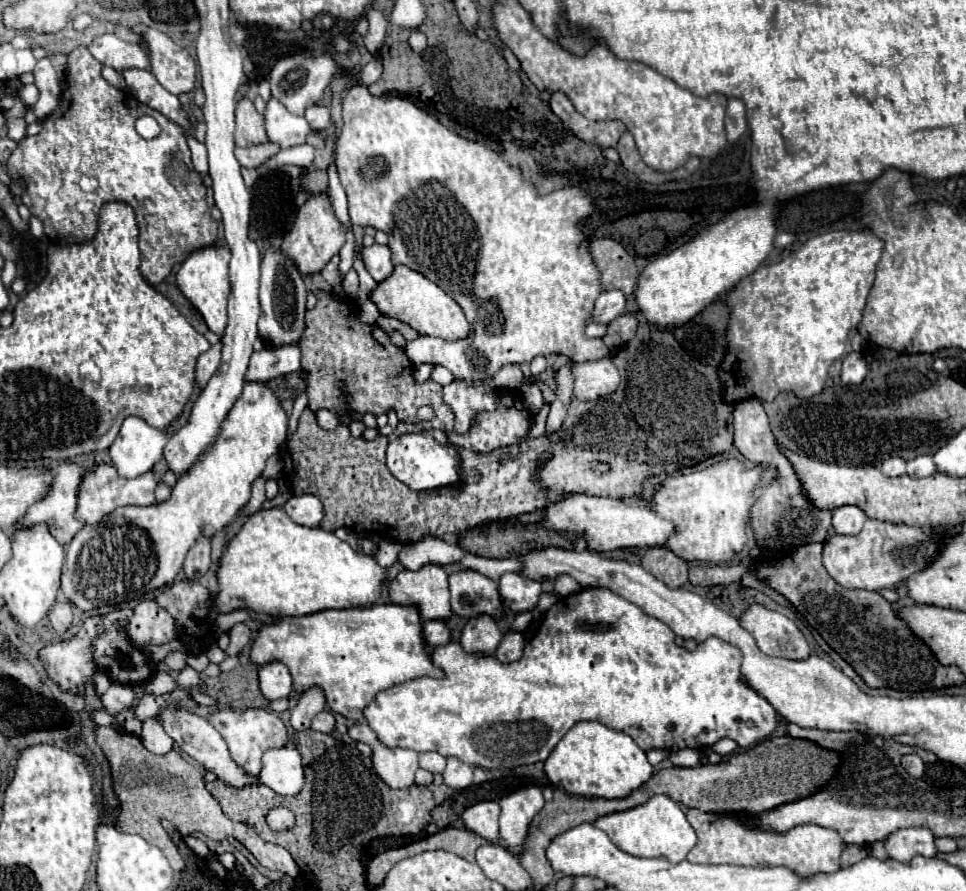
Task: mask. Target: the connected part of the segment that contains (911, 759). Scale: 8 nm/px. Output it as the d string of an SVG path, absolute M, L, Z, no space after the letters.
M907 754L901 758L901 764L903 768L907 770L907 774L911 774L913 778L921 778L923 772L925 772L925 764L923 760L917 756L917 754Z

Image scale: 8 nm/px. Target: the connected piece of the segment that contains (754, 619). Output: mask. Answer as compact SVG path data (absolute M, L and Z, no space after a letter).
M751 604L741 616L741 626L753 634L757 646L769 654L791 660L809 658L809 644L801 630L781 612L769 610L761 604Z

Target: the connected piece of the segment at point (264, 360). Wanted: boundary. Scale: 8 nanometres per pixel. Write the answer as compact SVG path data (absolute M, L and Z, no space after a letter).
M297 344L283 346L279 350L259 350L251 354L249 368L245 372L245 382L267 382L281 374L291 374L301 370L301 352Z

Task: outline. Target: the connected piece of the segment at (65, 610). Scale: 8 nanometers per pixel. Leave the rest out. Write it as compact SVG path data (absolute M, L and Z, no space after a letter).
M55 602L53 610L49 610L47 618L49 618L49 622L51 622L51 626L53 626L55 632L65 634L65 630L71 626L71 620L73 620L71 606L67 602Z

